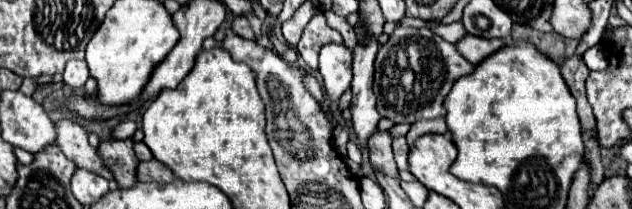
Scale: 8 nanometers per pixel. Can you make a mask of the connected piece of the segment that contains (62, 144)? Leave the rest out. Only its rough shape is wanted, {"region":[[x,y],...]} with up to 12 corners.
{"region":[[70,119],[56,123],[58,149],[76,167],[114,181],[112,171]]}

